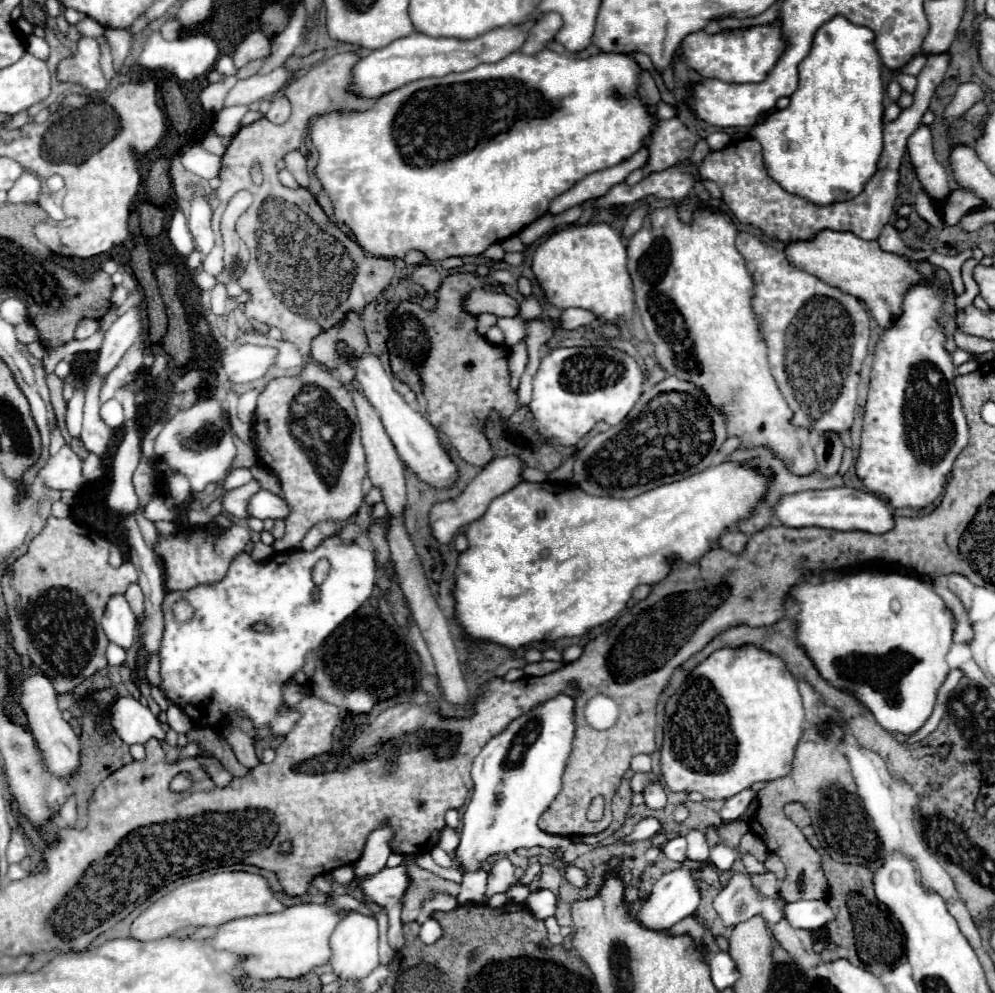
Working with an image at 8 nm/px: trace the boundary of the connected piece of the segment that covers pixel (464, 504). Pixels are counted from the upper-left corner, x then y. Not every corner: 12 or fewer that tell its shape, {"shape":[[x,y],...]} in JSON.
{"shape":[[495,458],[465,490],[429,512],[431,536],[449,544],[493,498],[521,482],[521,460]]}

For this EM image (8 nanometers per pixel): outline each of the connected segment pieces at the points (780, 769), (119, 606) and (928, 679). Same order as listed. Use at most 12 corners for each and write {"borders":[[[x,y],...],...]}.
{"borders":[[[721,648],[665,706],[669,790],[725,800],[789,774],[785,662]],[[113,594],[103,614],[109,642],[137,642],[137,618],[123,594]],[[937,576],[801,577],[797,646],[887,732],[949,674]]]}

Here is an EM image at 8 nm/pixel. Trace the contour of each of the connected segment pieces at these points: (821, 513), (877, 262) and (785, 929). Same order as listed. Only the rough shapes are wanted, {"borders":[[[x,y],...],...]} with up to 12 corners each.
{"borders":[[[855,488],[781,496],[775,520],[881,534],[893,510]],[[823,230],[785,254],[863,300],[881,328],[911,286],[903,256],[853,232]],[[781,920],[771,932],[803,972],[821,956],[807,930]]]}

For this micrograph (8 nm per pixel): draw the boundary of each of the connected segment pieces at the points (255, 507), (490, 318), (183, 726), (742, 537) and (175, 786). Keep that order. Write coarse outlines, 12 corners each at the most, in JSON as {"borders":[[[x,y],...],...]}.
{"borders":[[[259,490],[247,504],[249,516],[279,520],[289,506],[277,494]],[[493,314],[477,316],[477,332],[482,336],[497,322]],[[175,704],[167,708],[167,724],[175,732],[191,730],[187,714]],[[733,528],[721,536],[719,544],[731,552],[741,552],[749,536]],[[185,772],[177,774],[169,790],[181,792],[191,786],[191,778]]]}

